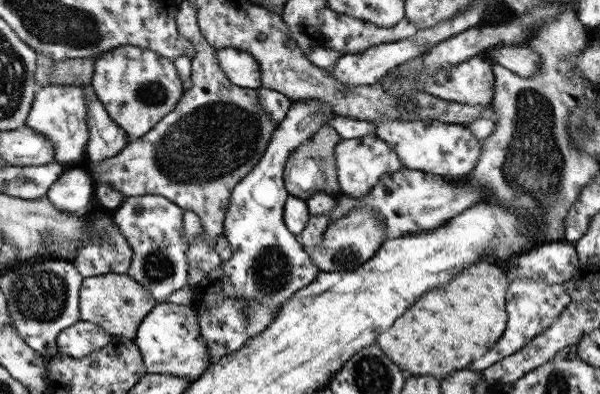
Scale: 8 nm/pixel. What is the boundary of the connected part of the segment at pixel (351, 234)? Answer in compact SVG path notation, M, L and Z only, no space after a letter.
M354 208L347 215L330 221L322 234L321 242L313 248L305 247L305 251L320 272L350 271L371 260L385 239L384 226L378 214L370 208Z

